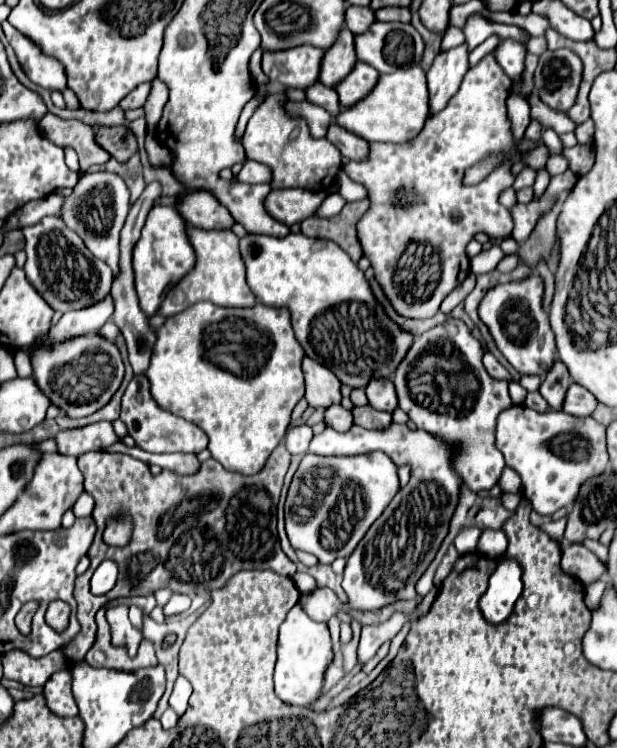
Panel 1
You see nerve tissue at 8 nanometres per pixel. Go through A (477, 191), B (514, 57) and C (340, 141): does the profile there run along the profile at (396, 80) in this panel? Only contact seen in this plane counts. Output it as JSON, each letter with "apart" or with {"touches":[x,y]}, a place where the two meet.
{"A":{"touches":[405,142]},"B":"apart","C":{"touches":[351,131]}}

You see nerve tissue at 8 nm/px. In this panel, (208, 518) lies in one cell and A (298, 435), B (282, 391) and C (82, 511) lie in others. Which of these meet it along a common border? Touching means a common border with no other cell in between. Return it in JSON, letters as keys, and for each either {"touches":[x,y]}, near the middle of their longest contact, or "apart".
{"A":{"touches":[286,449]},"B":{"touches":[240,472]},"C":{"touches":[93,501]}}

